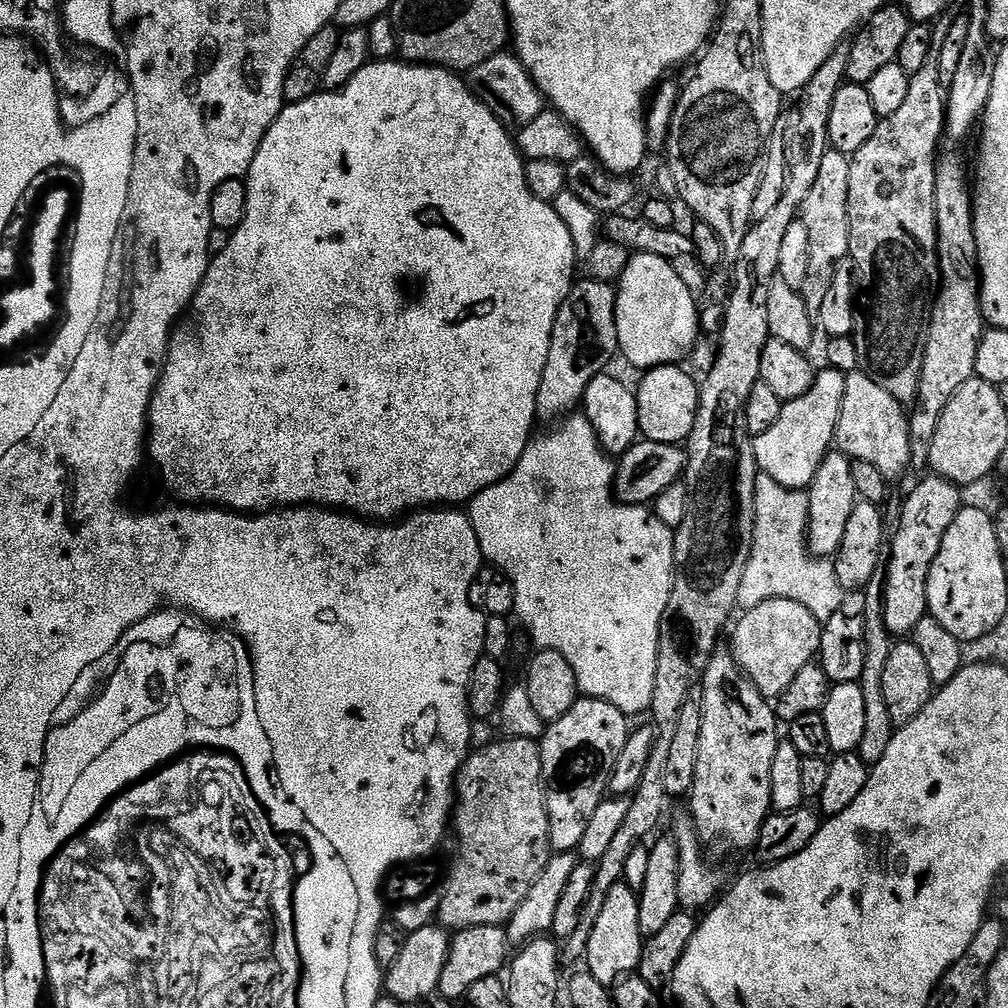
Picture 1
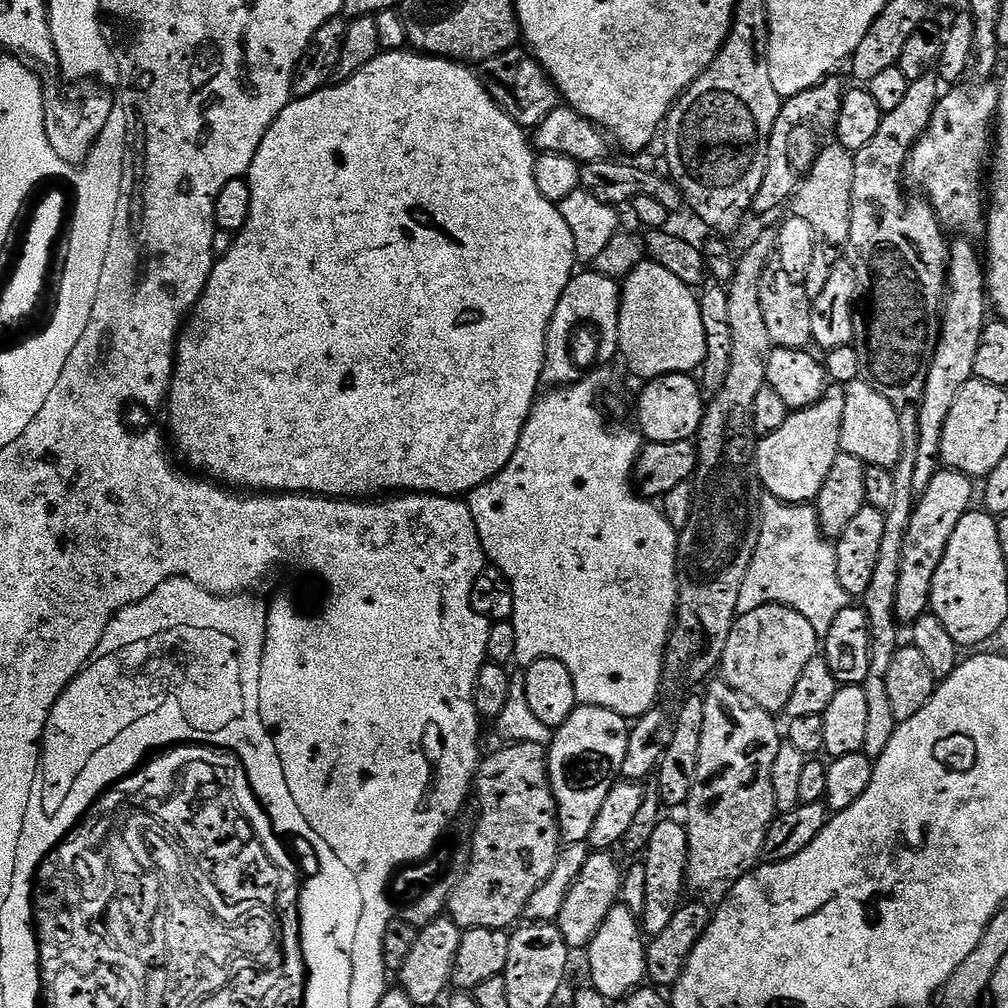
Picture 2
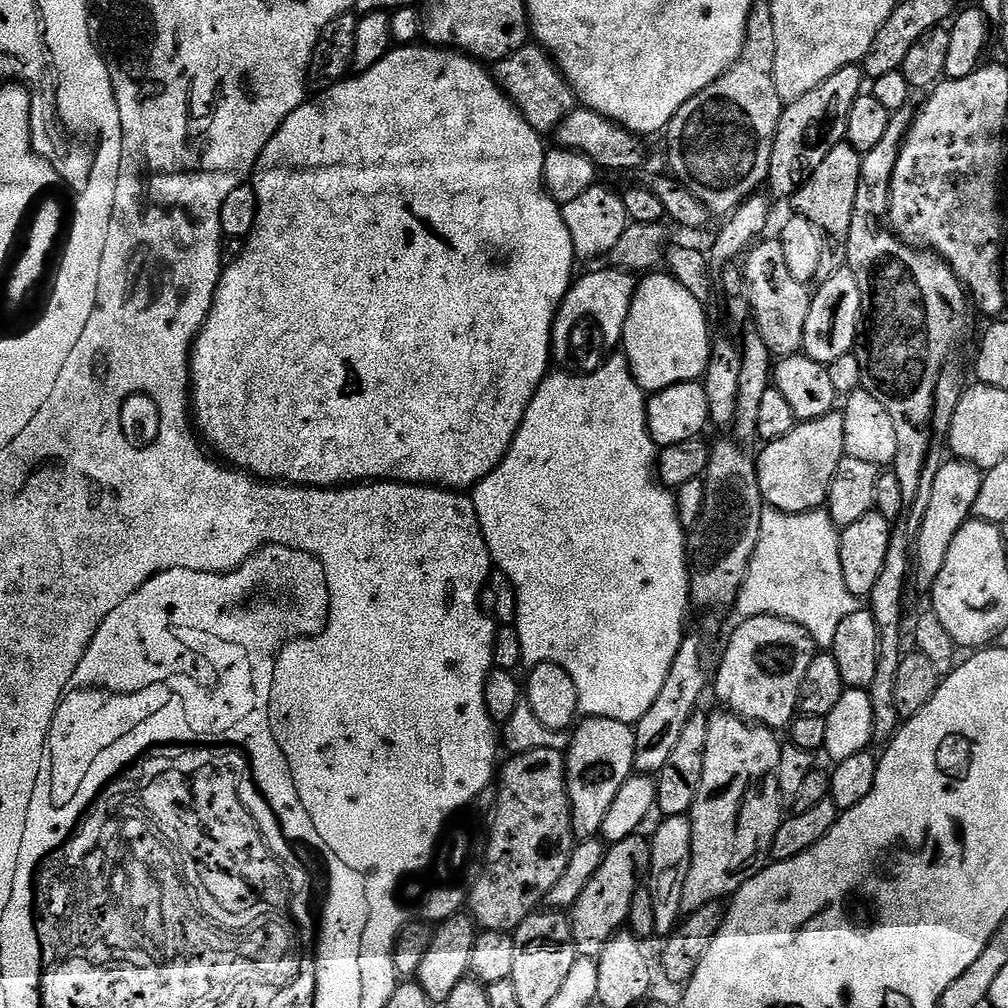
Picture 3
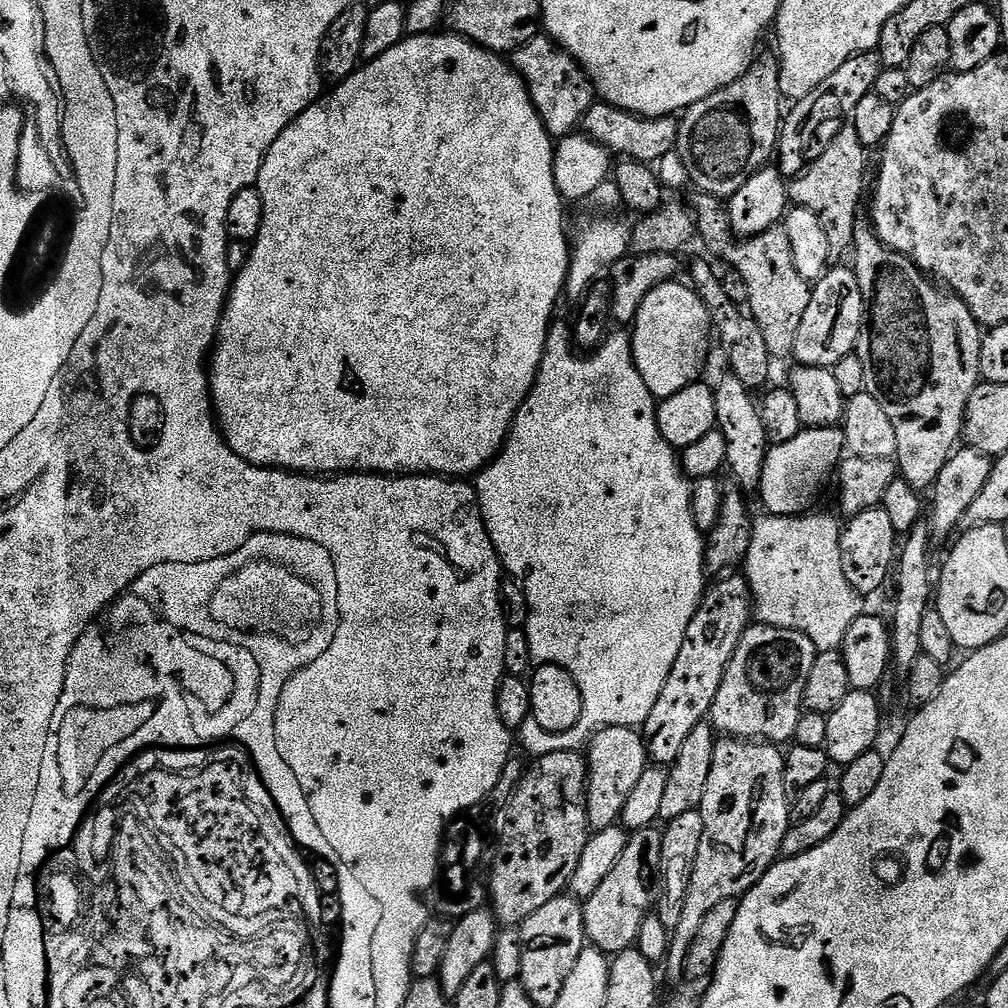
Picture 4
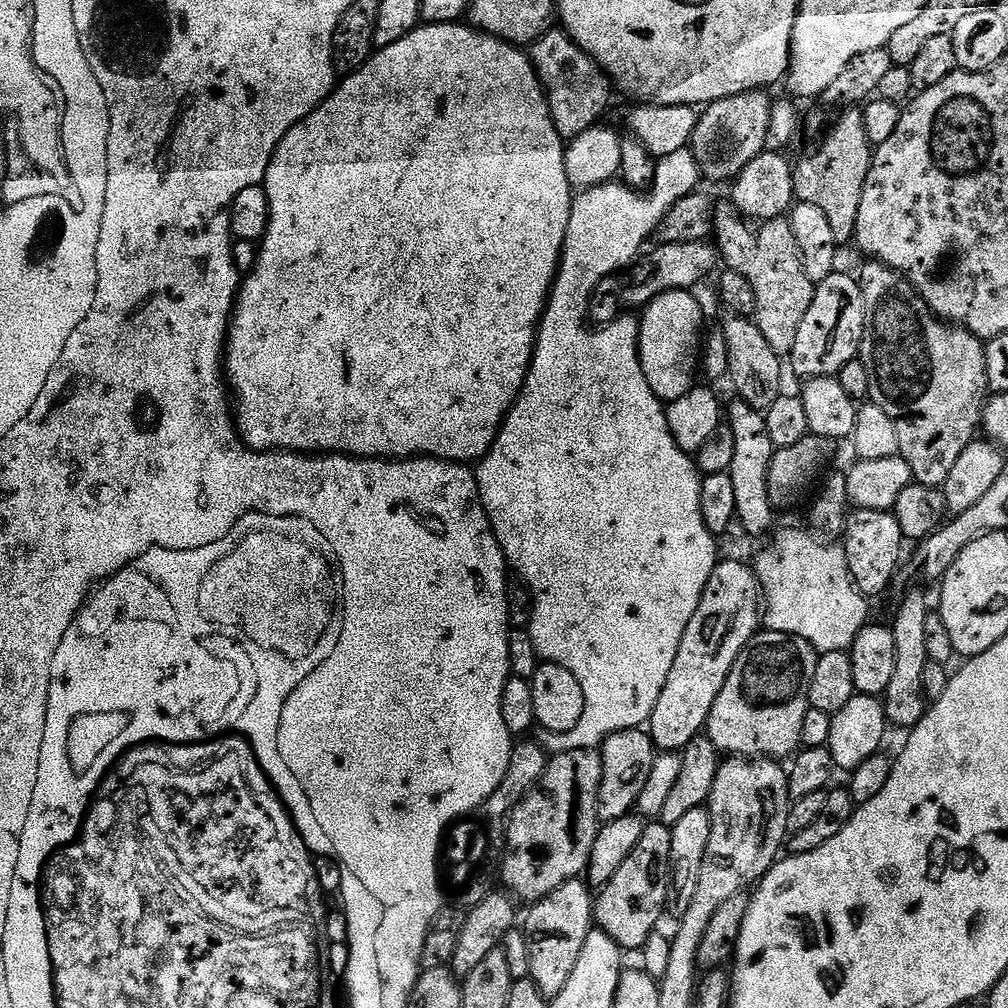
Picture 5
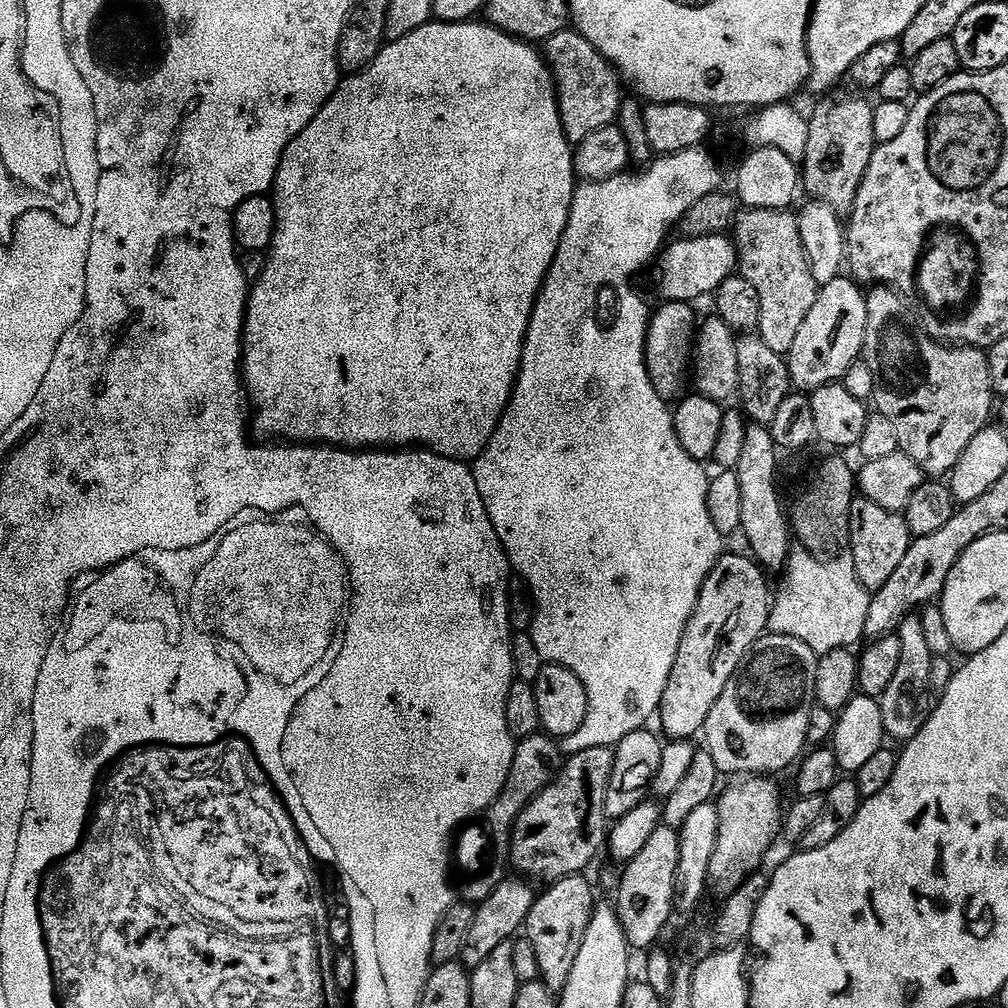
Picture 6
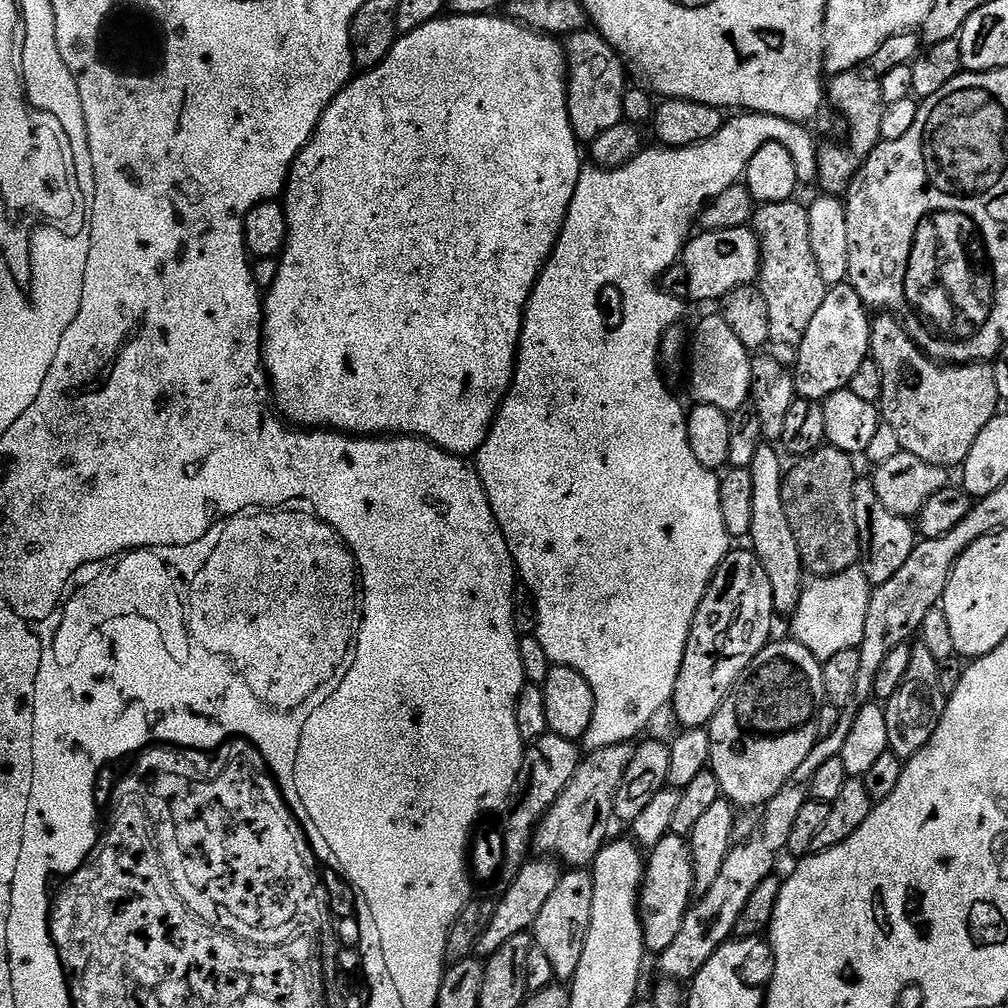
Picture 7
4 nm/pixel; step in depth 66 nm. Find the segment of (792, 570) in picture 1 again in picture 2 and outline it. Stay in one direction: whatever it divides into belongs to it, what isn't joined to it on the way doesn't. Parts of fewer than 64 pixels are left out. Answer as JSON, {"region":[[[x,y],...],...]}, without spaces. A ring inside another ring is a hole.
{"region":[[[765,495],[760,502],[760,547],[758,549],[758,572],[760,568],[760,588],[745,587],[744,595],[738,598],[738,613],[750,614],[750,610],[758,610],[763,604],[781,604],[787,608],[798,610],[810,626],[814,626],[816,635],[823,638],[828,635],[830,626],[834,626],[834,618],[849,607],[850,597],[842,590],[842,582],[838,582],[838,562],[836,546],[820,528],[820,513],[811,503],[787,504],[779,498]]]}

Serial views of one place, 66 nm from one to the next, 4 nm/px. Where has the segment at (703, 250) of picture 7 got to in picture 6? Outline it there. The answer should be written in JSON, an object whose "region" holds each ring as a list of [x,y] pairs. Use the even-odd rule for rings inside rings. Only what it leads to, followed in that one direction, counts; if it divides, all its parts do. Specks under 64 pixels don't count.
{"region":[[[724,234],[679,239],[673,239],[663,249],[658,260],[660,276],[664,279],[663,299],[668,302],[697,302],[696,300],[702,299],[703,296],[711,297],[719,290],[724,280],[732,277],[737,271],[738,253],[735,243]]]}

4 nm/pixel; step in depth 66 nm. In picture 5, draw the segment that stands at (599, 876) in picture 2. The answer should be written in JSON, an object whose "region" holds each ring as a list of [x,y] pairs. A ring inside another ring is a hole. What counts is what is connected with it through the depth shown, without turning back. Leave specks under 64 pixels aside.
{"region":[[[652,822],[647,825],[638,842],[638,846],[626,858],[626,862],[618,868],[618,874],[610,878],[610,882],[599,889],[594,900],[594,924],[599,931],[608,935],[625,953],[639,953],[643,949],[646,938],[657,931],[660,919],[665,919],[668,906],[668,889],[670,887],[670,869],[672,867],[672,830],[669,825]]]}

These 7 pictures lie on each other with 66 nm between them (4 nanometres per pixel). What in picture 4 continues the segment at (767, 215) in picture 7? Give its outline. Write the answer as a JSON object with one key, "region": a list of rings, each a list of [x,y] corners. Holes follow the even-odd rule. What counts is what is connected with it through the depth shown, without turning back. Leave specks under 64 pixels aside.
{"region":[[[699,190],[691,194],[693,196],[686,200],[686,204],[692,217],[696,219],[699,239],[708,243],[710,251],[721,252],[725,262],[729,264],[728,268],[742,276],[749,290],[746,308],[761,328],[766,340],[766,350],[772,358],[791,357],[794,338],[798,338],[798,325],[806,315],[806,306],[810,306],[812,288],[809,281],[804,280],[794,267],[794,254],[790,250],[790,238],[786,238],[786,230],[783,226],[775,226],[757,236],[734,242],[725,201],[719,196],[711,196]]]}

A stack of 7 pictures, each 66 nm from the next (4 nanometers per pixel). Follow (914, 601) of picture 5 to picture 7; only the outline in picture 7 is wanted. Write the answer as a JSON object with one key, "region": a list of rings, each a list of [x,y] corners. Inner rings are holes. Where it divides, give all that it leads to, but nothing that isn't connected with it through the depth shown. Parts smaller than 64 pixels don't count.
{"region":[[[917,643],[910,654],[906,678],[902,678],[898,690],[894,690],[892,697],[883,705],[888,731],[888,751],[894,753],[901,762],[918,754],[918,750],[922,750],[922,746],[930,742],[934,730],[938,730],[938,722],[946,703],[946,693],[940,685],[941,667],[941,661],[936,660],[924,644]]]}

